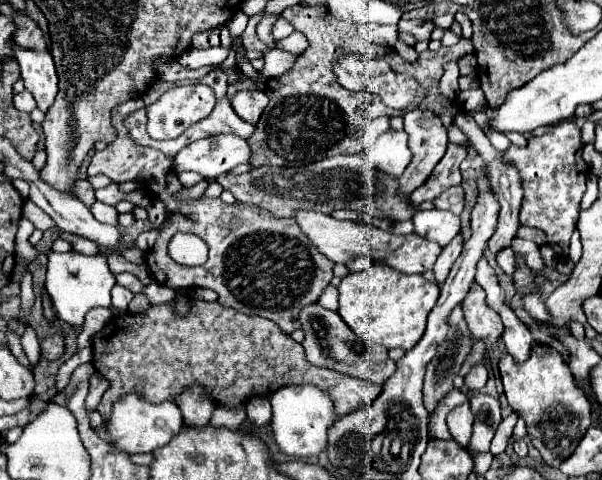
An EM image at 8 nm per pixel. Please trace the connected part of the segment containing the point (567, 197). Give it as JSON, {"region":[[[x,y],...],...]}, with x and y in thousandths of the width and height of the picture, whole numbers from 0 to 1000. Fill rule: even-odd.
{"region":[[[934,258],[914,279],[880,288],[874,308],[850,300],[847,313],[841,313],[841,333],[857,342],[870,383],[864,463],[904,479],[917,521],[930,538],[937,538],[944,529],[947,492],[963,446],[963,417],[973,400],[973,354],[960,342],[970,338],[963,267],[957,267],[953,258]]]}

